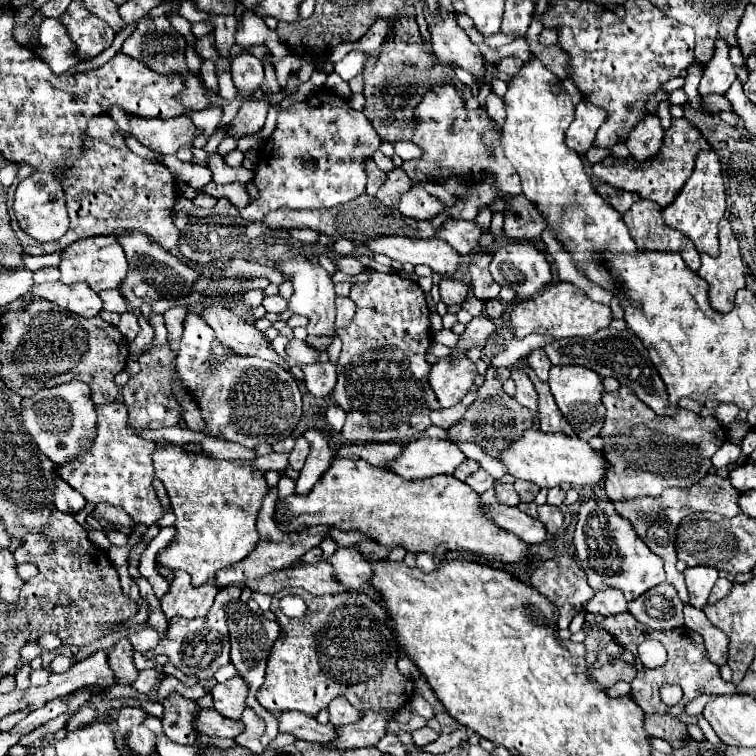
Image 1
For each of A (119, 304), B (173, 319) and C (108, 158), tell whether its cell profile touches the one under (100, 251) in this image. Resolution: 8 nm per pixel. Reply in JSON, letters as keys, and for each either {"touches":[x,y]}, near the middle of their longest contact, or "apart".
{"A":{"touches":[108,289]},"B":"apart","C":{"touches":[87,237]}}

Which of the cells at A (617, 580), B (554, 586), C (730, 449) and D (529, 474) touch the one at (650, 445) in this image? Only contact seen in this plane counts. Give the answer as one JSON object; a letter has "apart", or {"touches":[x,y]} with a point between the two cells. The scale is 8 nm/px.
{"A":{"touches":[608,498]},"B":"apart","C":{"touches":[716,452]},"D":{"touches":[609,464]}}

